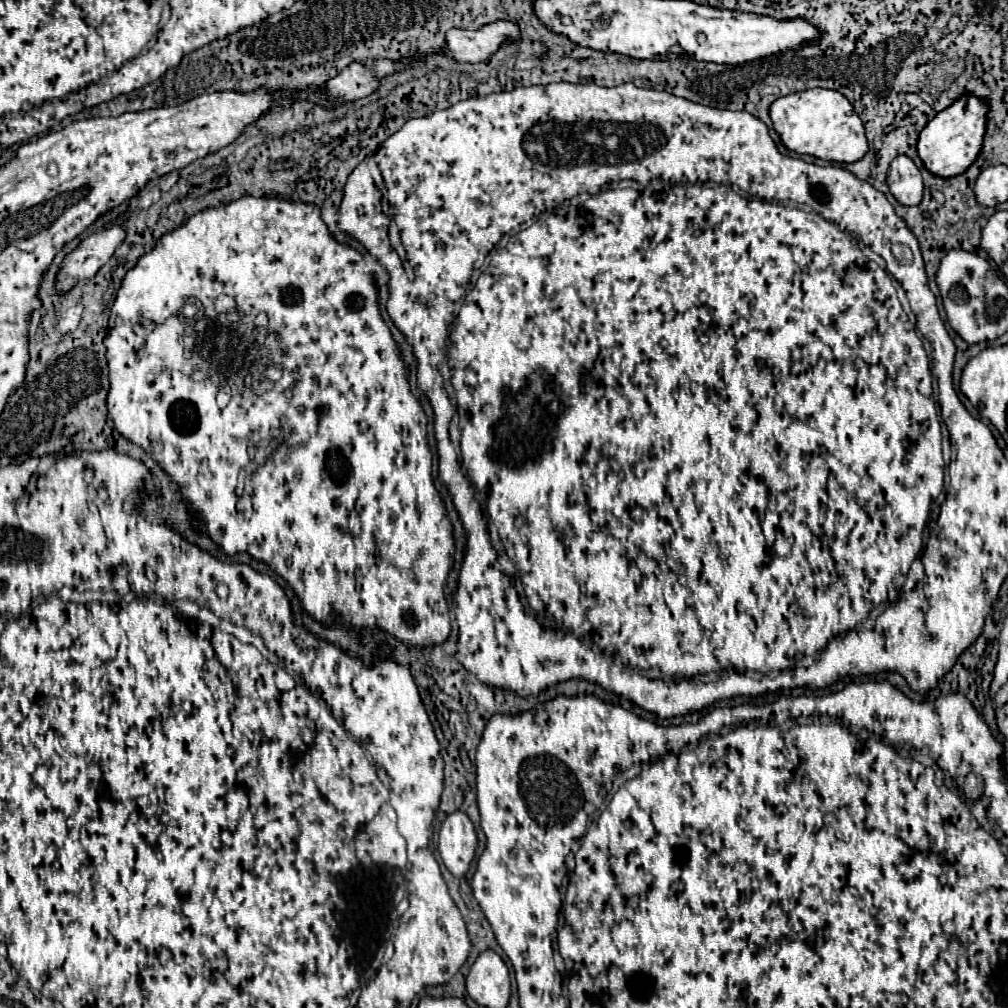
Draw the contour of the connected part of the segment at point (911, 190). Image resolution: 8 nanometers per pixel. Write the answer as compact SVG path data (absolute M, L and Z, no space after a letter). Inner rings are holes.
M898 156L892 160L886 182L892 196L902 206L918 206L922 202L922 194L924 194L922 176L916 164L908 156Z

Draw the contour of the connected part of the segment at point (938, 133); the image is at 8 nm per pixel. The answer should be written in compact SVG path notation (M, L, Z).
M962 96L958 98L952 106L936 114L920 132L918 136L918 156L924 164L924 168L940 178L952 178L968 170L968 166L976 160L982 138L984 138L984 128L986 128L986 104L974 96Z

